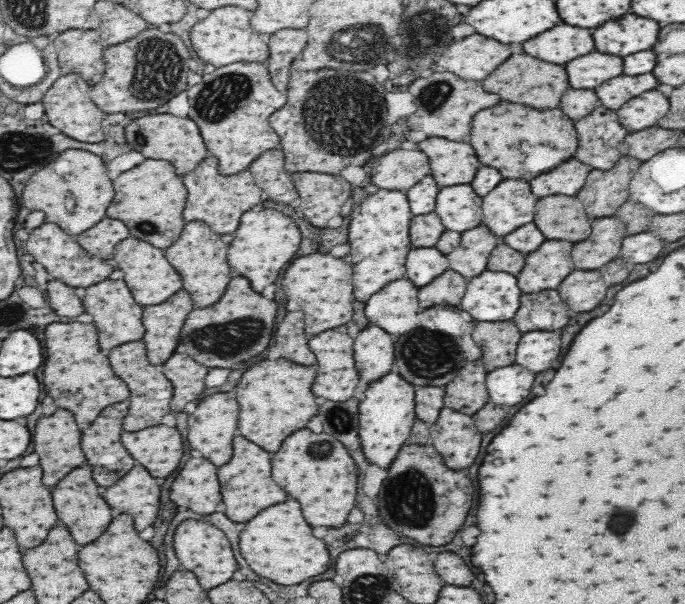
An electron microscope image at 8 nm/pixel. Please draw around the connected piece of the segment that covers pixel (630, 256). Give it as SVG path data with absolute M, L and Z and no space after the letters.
M640 232L634 236L624 238L622 242L622 258L634 262L634 264L644 264L662 252L662 240L656 238L652 232Z

